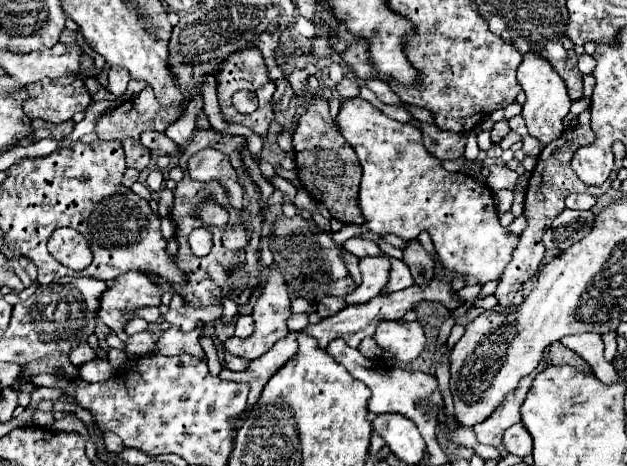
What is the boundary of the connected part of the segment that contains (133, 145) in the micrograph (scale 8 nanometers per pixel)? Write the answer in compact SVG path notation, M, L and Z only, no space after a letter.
M144 88L130 102L124 102L122 106L118 106L118 108L106 112L102 118L98 118L98 122L96 122L96 134L98 134L100 140L120 140L122 146L124 146L124 152L126 152L126 164L128 164L128 168L140 170L140 134L144 130L164 132L168 128L168 124L172 124L184 110L186 110L186 104L182 108L162 108L160 104L156 104L154 92L150 92L148 88Z

